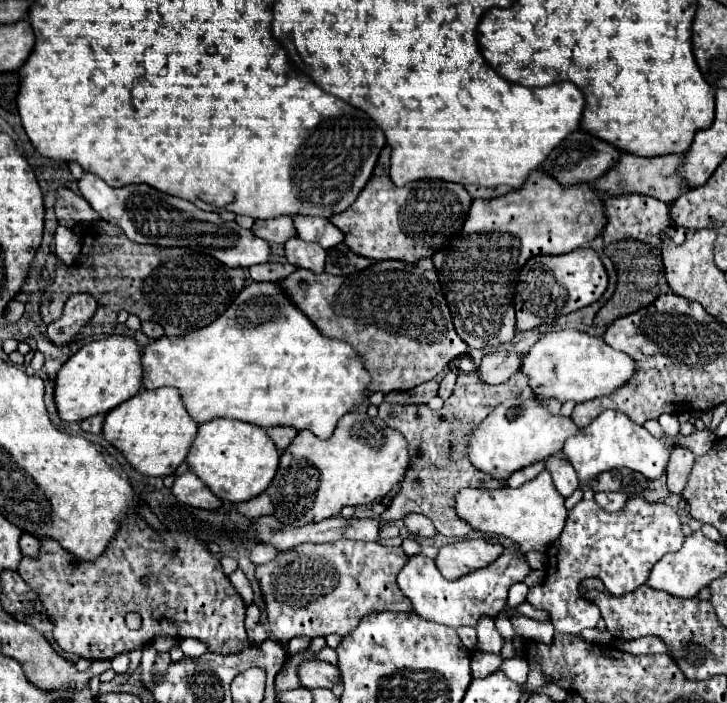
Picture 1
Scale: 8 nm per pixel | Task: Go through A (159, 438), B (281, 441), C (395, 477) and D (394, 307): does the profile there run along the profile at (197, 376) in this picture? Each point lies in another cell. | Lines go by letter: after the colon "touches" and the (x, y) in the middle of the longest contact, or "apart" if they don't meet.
A: touches (181, 396)
B: touches (283, 425)
C: touches (333, 431)
D: touches (329, 336)

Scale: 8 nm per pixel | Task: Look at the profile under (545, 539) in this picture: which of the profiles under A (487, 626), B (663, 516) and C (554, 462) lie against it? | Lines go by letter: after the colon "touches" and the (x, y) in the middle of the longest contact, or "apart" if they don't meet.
A: apart
B: touches (561, 532)
C: touches (553, 484)

